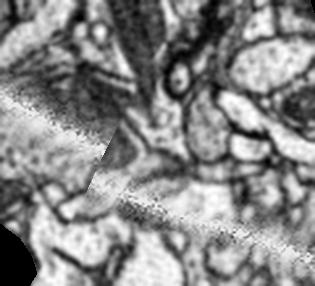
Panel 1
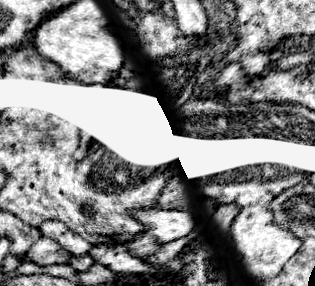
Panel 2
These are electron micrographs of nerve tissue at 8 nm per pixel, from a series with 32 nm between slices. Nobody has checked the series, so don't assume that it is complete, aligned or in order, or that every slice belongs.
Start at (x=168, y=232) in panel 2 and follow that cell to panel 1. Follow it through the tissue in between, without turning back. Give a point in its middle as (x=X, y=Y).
(x=244, y=148)

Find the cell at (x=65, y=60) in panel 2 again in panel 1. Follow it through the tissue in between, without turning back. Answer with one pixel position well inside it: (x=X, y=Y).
(x=91, y=244)

